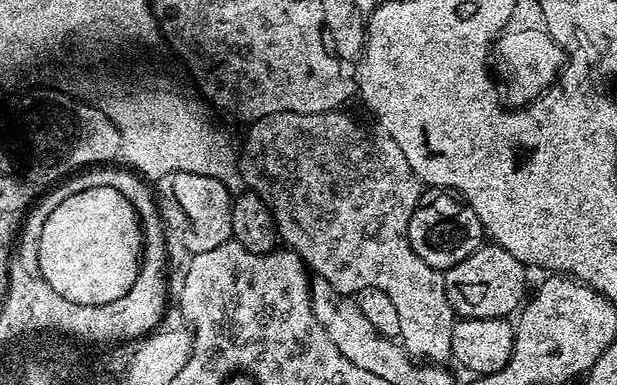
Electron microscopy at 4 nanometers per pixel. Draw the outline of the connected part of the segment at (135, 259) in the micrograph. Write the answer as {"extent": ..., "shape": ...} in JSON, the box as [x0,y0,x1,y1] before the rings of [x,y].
{"extent":[39,186,141,306],"shape":[[[111,186],[63,198],[39,234],[39,270],[41,277],[68,301],[84,306],[102,306],[115,302],[131,290],[141,265],[141,223],[127,198]]]}

